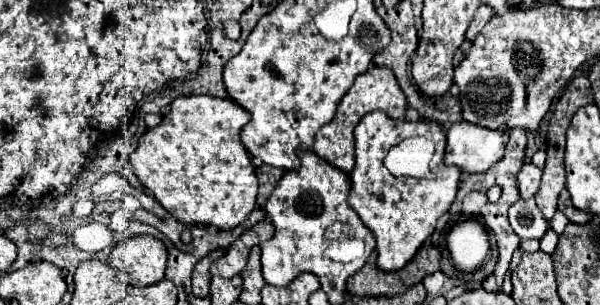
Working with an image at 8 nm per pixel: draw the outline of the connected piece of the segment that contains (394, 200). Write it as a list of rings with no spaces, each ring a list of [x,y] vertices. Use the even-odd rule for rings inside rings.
[[[376,110],[360,118],[354,138],[356,138],[356,166],[350,174],[352,188],[348,194],[348,202],[354,208],[354,212],[360,216],[360,220],[376,236],[378,268],[386,272],[400,270],[402,266],[406,266],[406,262],[410,262],[410,258],[414,258],[422,242],[428,236],[432,236],[438,218],[450,210],[450,204],[454,202],[460,186],[462,168],[442,164],[446,148],[446,132],[438,122],[390,120],[388,114]],[[412,136],[426,136],[436,144],[436,154],[432,154],[432,160],[428,164],[432,178],[396,178],[388,172],[388,168],[382,162],[392,146]]]

